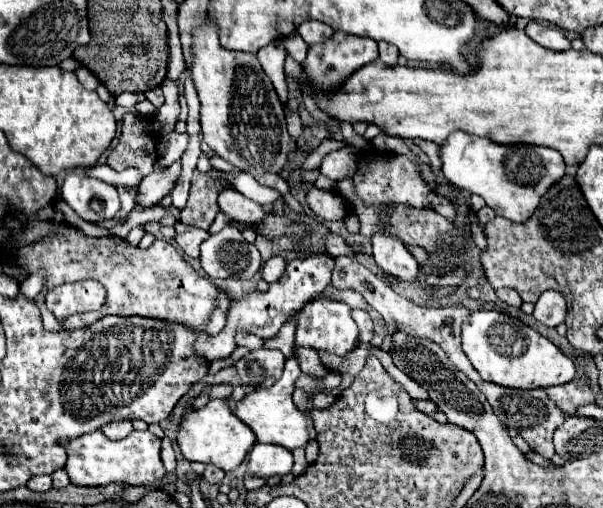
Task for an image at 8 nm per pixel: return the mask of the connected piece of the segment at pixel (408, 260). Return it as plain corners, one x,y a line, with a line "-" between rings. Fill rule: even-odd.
377,231
371,237
373,243
373,259
377,265
397,279
415,281
419,275
419,263
415,257
405,249
403,241
391,235
389,231

